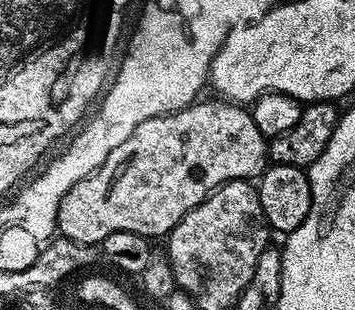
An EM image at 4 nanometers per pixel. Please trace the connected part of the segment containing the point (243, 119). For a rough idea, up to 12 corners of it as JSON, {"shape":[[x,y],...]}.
{"shape":[[225,99],[140,123],[58,204],[57,232],[165,238],[268,139]]}

